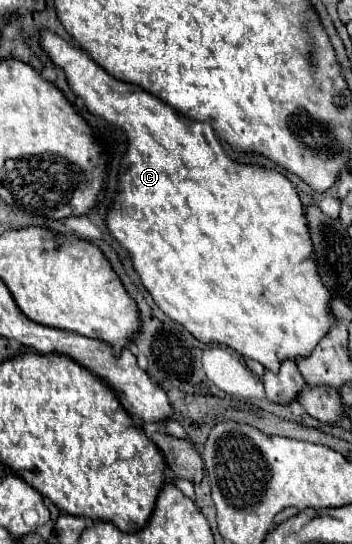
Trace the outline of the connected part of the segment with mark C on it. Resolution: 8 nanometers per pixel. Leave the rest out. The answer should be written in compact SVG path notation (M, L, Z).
M42 31L42 47L52 57L52 61L66 71L66 79L68 79L70 89L78 97L84 99L88 111L102 117L102 119L106 119L108 125L124 129L126 135L128 135L128 153L126 153L126 157L123 157L123 164L119 172L119 189L114 199L114 205L112 205L112 209L106 217L106 225L108 225L112 237L130 251L132 261L134 261L134 269L140 275L140 281L144 283L144 287L154 297L156 305L170 319L184 325L198 341L202 341L202 343L212 343L214 341L214 343L226 345L226 347L234 349L236 353L262 363L266 369L270 369L274 373L278 373L282 361L286 361L286 359L296 361L298 357L308 357L308 353L314 351L318 341L330 331L336 317L330 311L330 295L332 293L320 279L318 263L316 263L314 251L312 251L312 239L310 239L310 229L308 229L308 221L306 221L306 211L304 211L304 207L298 199L298 193L296 193L294 185L284 175L280 175L276 171L268 171L268 169L252 167L252 165L240 165L240 163L232 161L224 153L224 149L222 149L218 137L214 135L214 129L212 129L210 123L192 121L192 119L184 117L182 113L178 113L168 103L164 103L158 97L154 97L152 93L148 93L146 89L140 89L138 85L114 79L100 65L96 65L90 57L86 57L84 51L80 51L78 47L72 47L62 37L58 37L50 31Z

